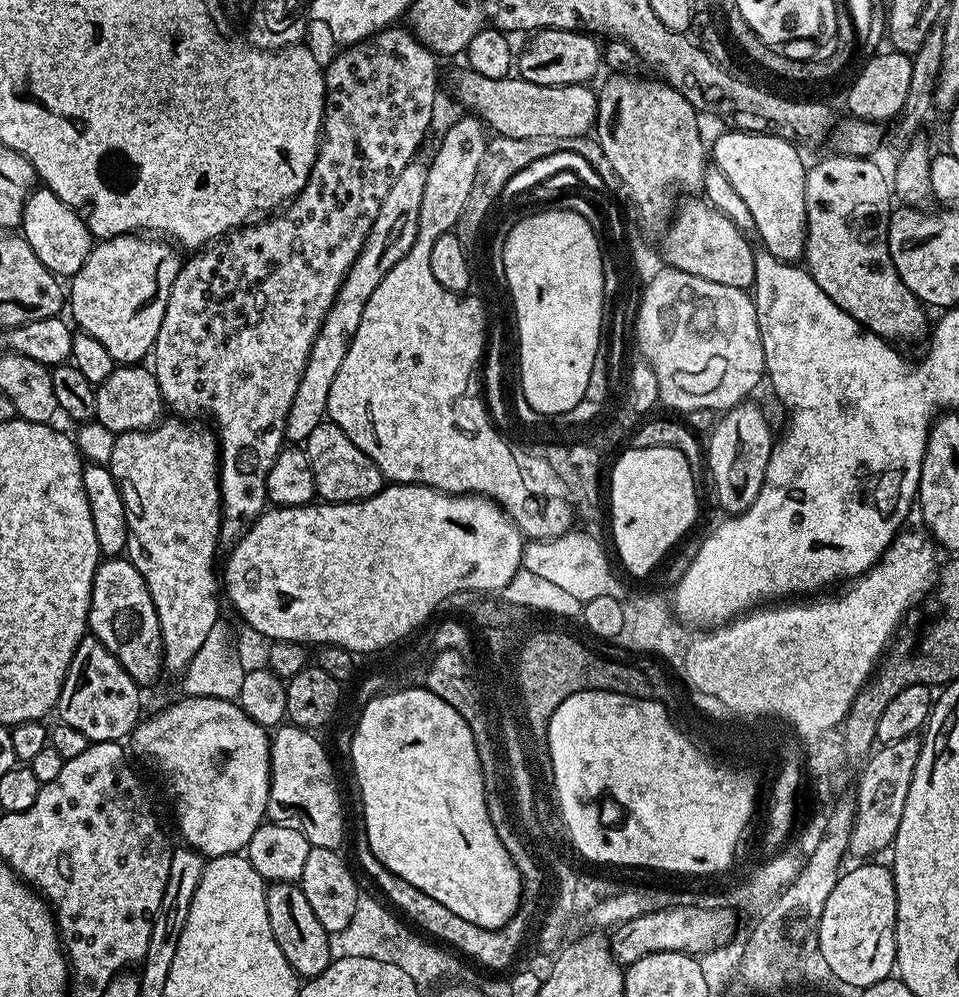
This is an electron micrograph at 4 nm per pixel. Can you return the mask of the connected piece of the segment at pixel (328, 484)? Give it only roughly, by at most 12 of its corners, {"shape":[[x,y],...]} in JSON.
{"shape":[[325,418],[308,435],[316,496],[355,504],[386,481]]}

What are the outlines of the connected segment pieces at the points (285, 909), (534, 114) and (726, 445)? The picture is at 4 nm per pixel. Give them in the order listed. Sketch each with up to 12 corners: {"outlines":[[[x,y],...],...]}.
{"outlines":[[[269,883],[274,942],[297,977],[334,959],[299,883]],[[452,82],[464,110],[495,135],[578,137],[599,97],[583,83]],[[741,402],[706,442],[706,468],[724,514],[758,498],[774,435]]]}

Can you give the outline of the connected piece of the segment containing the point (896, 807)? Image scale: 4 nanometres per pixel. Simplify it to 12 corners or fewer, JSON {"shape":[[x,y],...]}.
{"shape":[[919,735],[880,744],[859,769],[849,853],[891,849]]}

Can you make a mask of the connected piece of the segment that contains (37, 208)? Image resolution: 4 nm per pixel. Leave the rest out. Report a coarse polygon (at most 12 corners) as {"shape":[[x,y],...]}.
{"shape":[[43,186],[20,232],[58,278],[75,276],[94,247],[81,216]]}

